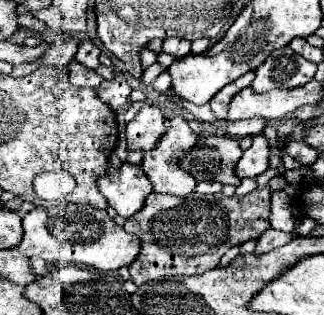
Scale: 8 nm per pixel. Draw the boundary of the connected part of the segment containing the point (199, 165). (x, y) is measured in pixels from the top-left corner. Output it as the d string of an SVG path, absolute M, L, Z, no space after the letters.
M217 133L199 137L195 147L179 161L179 165L193 173L197 181L219 181L237 187L241 181L235 175L235 165L241 153L237 139Z

